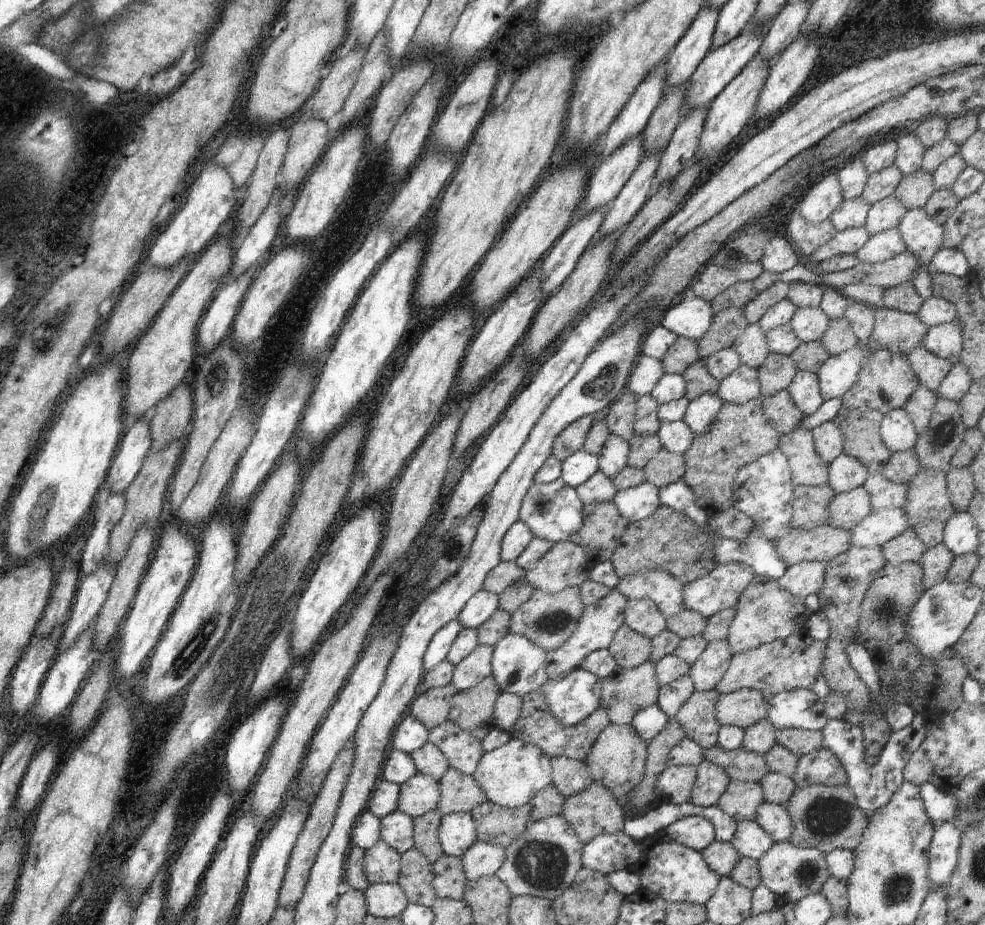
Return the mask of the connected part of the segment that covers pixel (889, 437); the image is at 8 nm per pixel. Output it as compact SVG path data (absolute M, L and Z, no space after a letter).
M894 409L883 415L880 438L891 453L904 452L920 444L916 428L904 409Z

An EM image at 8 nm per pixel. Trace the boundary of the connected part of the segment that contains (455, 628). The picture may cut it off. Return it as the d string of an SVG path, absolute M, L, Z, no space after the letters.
M458 619L448 622L446 626L442 626L430 640L428 648L425 650L423 656L422 670L425 673L434 670L440 662L447 659L448 651L452 646L454 640L458 636L458 632L462 630L462 625Z

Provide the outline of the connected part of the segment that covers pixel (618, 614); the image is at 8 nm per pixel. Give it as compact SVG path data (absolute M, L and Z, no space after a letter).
M614 588L611 589L608 596L604 596L596 604L585 606L583 614L576 624L574 634L570 635L570 638L560 648L546 653L548 679L558 679L562 674L566 675L569 671L578 668L591 652L607 649L612 644L616 632L625 623L626 602L628 599L621 592L618 592L618 589Z

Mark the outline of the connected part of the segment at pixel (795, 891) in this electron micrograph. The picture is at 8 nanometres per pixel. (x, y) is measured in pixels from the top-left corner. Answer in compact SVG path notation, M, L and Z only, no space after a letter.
M788 841L774 843L768 852L758 860L760 882L777 897L786 896L788 900L798 901L805 896L820 893L826 880L831 876L825 854L817 848L800 848Z

